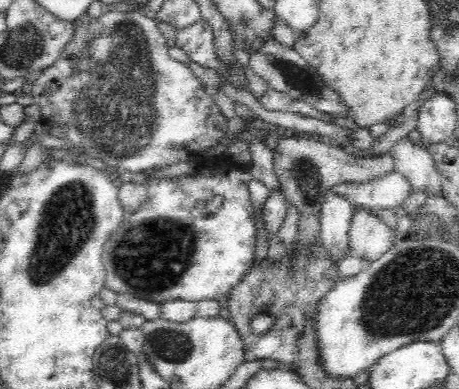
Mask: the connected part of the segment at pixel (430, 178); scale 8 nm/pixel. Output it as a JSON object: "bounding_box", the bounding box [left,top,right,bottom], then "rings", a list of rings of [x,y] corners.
{"bounding_box":[388,135,442,195],"rings":[[[409,135],[397,139],[391,143],[388,156],[392,159],[392,169],[409,178],[413,189],[426,188],[429,194],[441,195],[442,187],[434,159],[417,140]]]}

